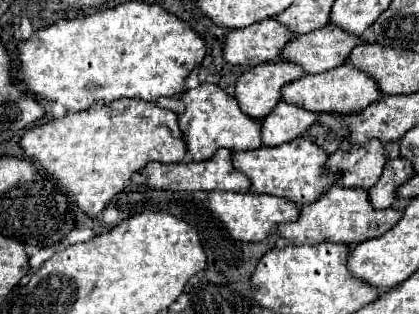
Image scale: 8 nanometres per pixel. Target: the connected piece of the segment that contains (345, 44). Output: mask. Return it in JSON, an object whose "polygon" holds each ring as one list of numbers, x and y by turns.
{"polygon":[[328,23,326,27,296,35,288,47,282,49,282,59,298,63,308,75,310,73,324,73,334,67,340,67,348,61,354,47,364,45,366,39,348,33,334,23]]}

